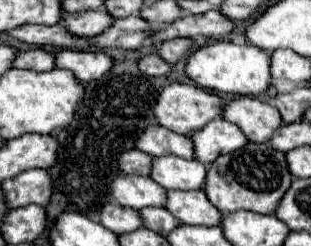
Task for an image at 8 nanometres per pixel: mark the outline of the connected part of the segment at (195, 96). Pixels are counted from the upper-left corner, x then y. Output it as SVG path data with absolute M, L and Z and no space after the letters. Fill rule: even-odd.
M174 82L160 92L154 114L164 128L188 136L222 116L224 108L226 102L218 94L206 92L200 86Z

